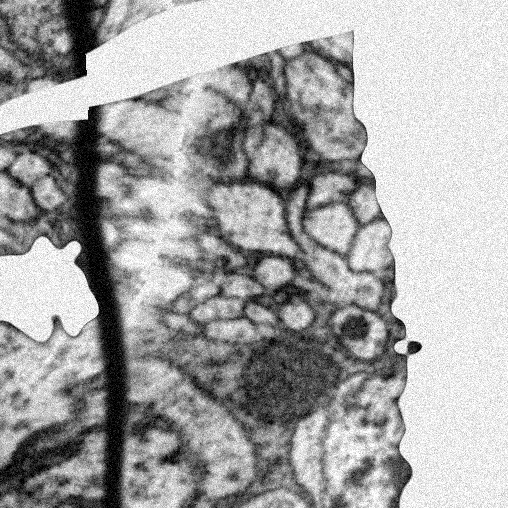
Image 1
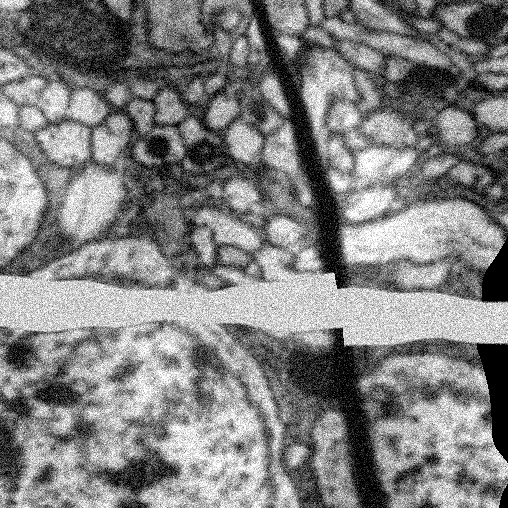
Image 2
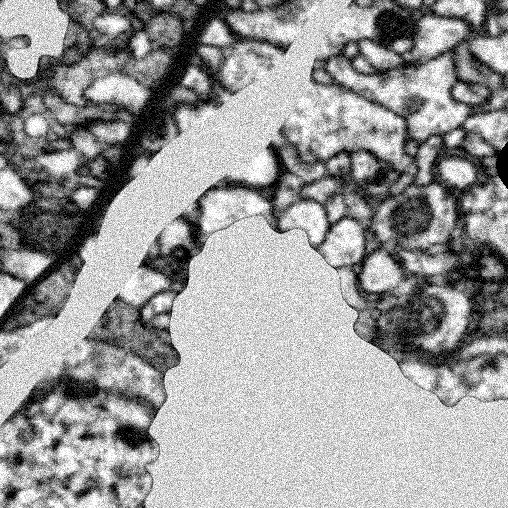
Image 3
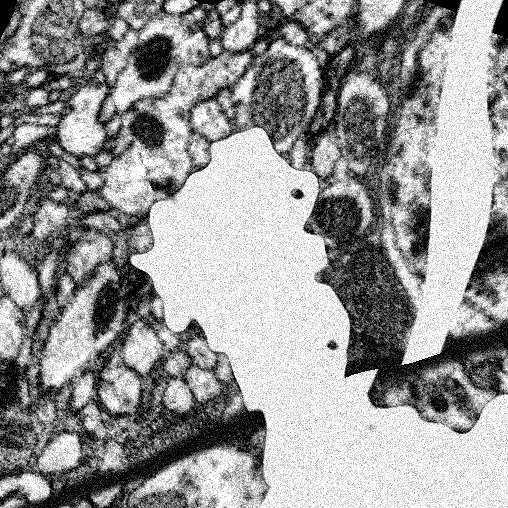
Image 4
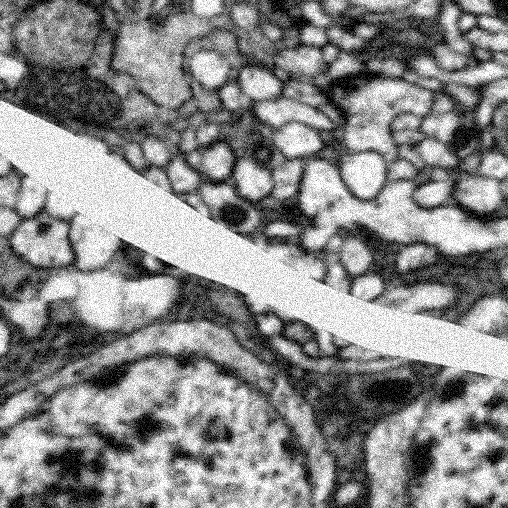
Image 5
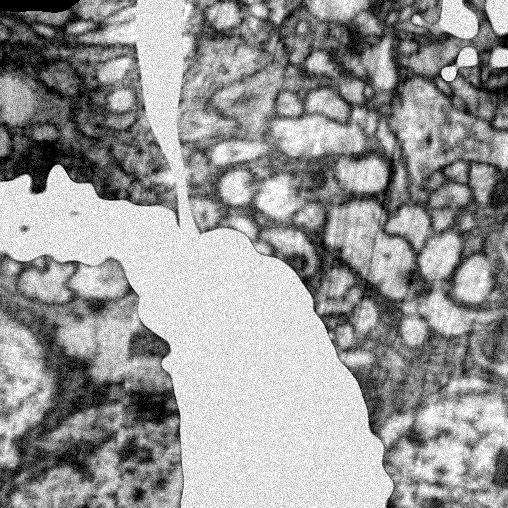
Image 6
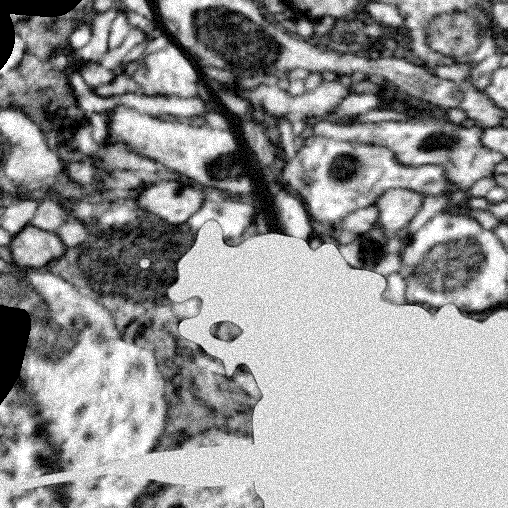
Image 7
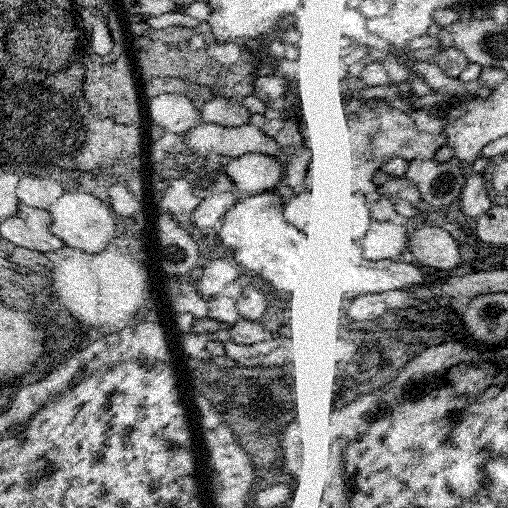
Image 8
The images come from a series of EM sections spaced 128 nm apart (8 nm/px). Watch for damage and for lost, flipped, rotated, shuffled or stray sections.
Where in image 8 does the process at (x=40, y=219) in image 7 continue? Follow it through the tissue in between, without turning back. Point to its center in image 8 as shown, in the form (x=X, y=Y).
(x=34, y=193)

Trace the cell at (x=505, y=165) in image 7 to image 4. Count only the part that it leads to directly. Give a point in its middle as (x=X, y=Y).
(x=212, y=24)

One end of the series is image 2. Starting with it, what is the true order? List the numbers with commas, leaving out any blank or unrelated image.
2, 5, 8, 6, 3, 1, 4, 7

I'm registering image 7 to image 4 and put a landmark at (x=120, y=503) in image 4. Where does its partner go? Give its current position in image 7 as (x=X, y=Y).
(x=33, y=270)

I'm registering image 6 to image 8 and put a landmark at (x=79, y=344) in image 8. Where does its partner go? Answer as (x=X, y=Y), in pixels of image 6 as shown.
(x=64, y=400)

